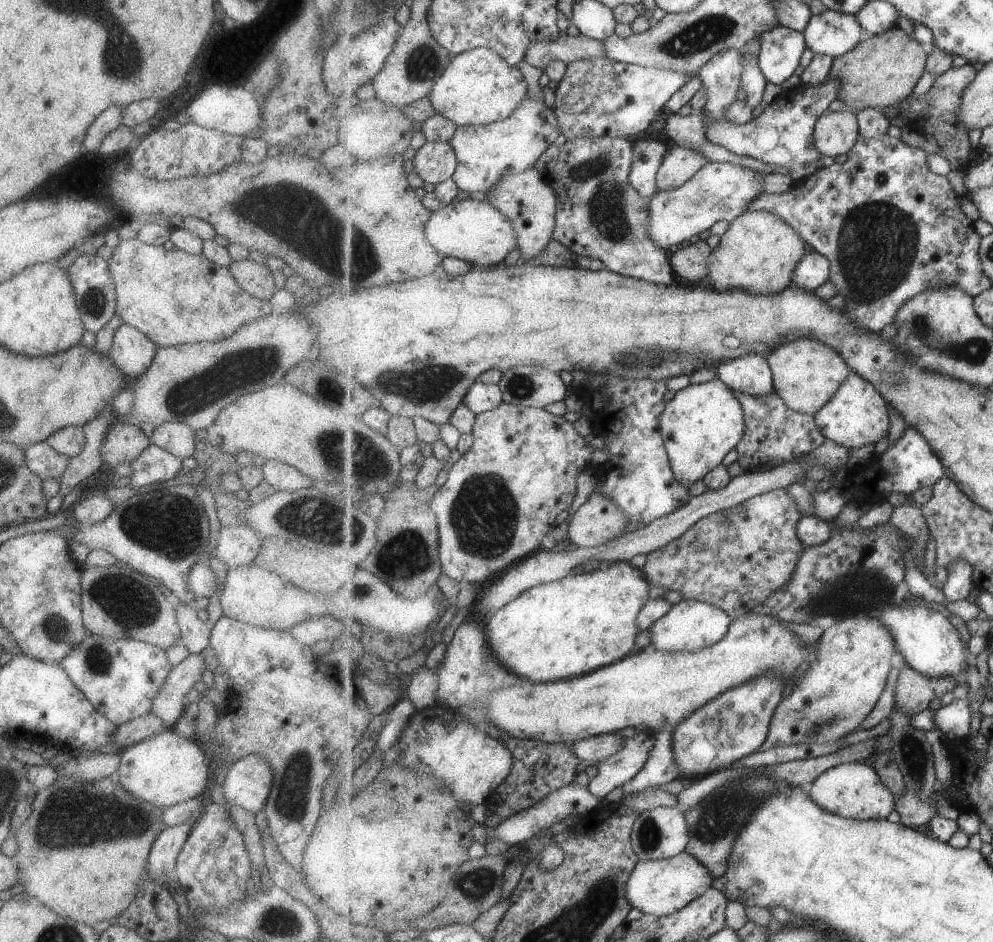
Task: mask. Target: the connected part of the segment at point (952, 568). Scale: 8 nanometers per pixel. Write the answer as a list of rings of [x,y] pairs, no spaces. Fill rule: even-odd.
[[[968,559],[954,561],[948,568],[948,580],[944,583],[943,592],[948,603],[966,602],[974,586],[974,565]]]

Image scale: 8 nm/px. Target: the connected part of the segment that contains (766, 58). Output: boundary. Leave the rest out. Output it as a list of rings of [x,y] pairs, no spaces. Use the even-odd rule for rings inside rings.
[[[778,25],[761,37],[760,66],[770,82],[784,84],[800,68],[800,60],[806,52],[807,36],[800,31]]]

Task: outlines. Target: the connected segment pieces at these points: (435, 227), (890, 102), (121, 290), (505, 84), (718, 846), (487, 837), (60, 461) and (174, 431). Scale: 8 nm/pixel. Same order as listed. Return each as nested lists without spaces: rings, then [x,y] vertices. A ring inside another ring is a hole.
[[[470,197],[436,211],[428,221],[427,235],[441,253],[476,266],[502,265],[519,248],[519,232],[513,220],[489,200]]]
[[[900,27],[861,42],[848,54],[835,58],[831,78],[841,79],[843,87],[839,98],[846,101],[856,114],[877,107],[887,110],[913,96],[918,83],[926,74],[930,47]]]
[[[136,238],[129,241],[121,240],[118,246],[113,248],[113,255],[107,263],[117,294],[116,313],[120,316],[123,323],[129,324],[131,327],[137,328],[140,332],[143,332],[153,343],[157,344],[158,348],[194,344],[199,343],[200,341],[221,341],[232,336],[243,324],[248,324],[253,320],[258,320],[260,317],[268,316],[275,309],[270,301],[260,300],[259,298],[252,296],[249,292],[246,292],[236,282],[236,279],[233,277],[229,268],[214,264],[214,262],[208,260],[203,254],[191,255],[176,248],[166,249],[162,245],[149,245]]]
[[[478,47],[456,56],[430,98],[438,113],[462,125],[487,125],[512,116],[531,90],[519,65],[510,64],[498,51]]]
[[[770,767],[760,768],[757,773],[744,778],[738,777],[727,785],[718,787],[718,790],[710,793],[710,796],[707,796],[697,807],[685,812],[692,835],[687,851],[707,865],[716,879],[723,877],[729,871],[737,840],[744,832],[744,828],[750,824],[752,814],[756,814],[758,804],[772,800],[772,797],[776,797],[785,789],[798,786],[789,780],[775,779]]]
[[[574,782],[566,787],[556,789],[548,798],[542,799],[529,809],[511,816],[497,827],[488,826],[486,822],[483,824],[476,823],[476,826],[473,828],[473,835],[476,835],[476,842],[488,844],[488,842],[492,840],[502,840],[513,847],[516,846],[516,844],[520,844],[520,842],[534,838],[534,836],[536,836],[538,832],[542,832],[544,828],[554,826],[556,822],[568,818],[570,814],[590,814],[590,812],[601,808],[603,804],[603,801],[600,800],[589,787],[584,787]]]
[[[46,441],[31,444],[23,449],[25,452],[25,463],[28,468],[35,472],[41,479],[60,479],[69,465],[69,456],[60,454],[54,450]]]
[[[163,422],[155,428],[152,443],[182,460],[192,457],[196,450],[196,431],[185,422]]]

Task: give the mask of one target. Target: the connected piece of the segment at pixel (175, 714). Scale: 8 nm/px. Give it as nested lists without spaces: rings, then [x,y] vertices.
[[[201,653],[189,654],[169,672],[161,691],[153,700],[150,713],[156,714],[165,722],[166,728],[172,730],[188,705],[187,692],[194,689],[206,671],[204,656]]]

